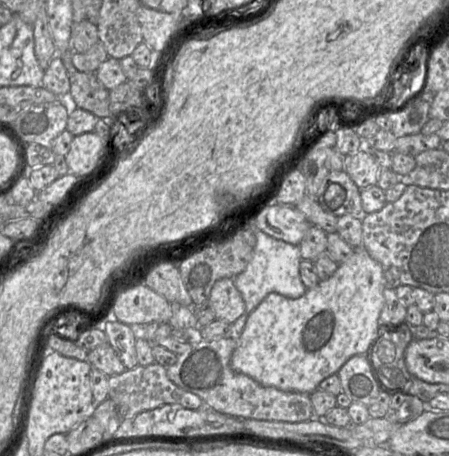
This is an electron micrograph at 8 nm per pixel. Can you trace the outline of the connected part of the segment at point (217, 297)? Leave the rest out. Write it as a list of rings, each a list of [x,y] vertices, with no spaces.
[[[233,278],[217,280],[208,298],[215,320],[233,324],[244,312],[245,302],[236,288]]]

